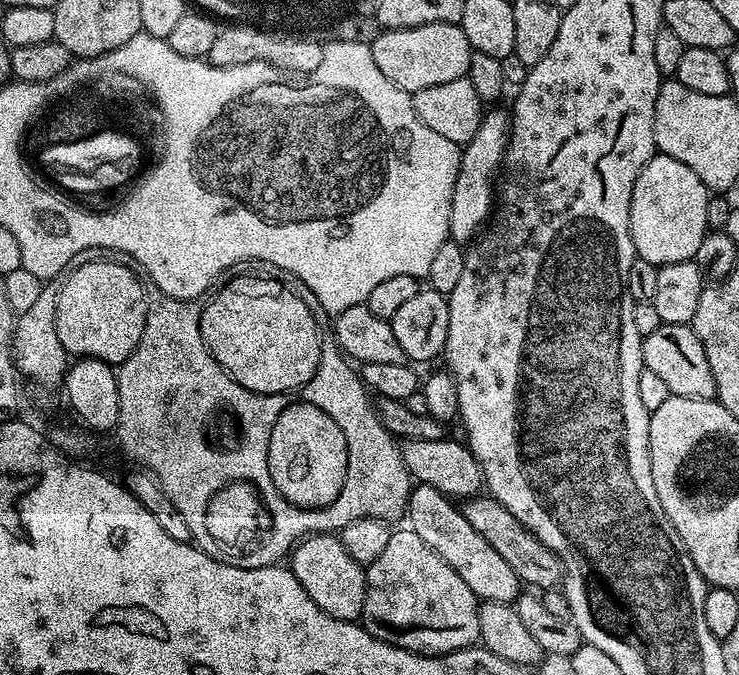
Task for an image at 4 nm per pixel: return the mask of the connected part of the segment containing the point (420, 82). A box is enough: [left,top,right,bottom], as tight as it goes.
[370,24,472,94]

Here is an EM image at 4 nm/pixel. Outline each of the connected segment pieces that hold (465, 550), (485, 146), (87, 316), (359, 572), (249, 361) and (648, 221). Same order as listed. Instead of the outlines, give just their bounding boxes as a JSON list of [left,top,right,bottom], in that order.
[[407,484,522,603],[449,111,510,244],[56,261,150,366],[290,534,368,621],[200,276,322,397],[628,154,710,266]]

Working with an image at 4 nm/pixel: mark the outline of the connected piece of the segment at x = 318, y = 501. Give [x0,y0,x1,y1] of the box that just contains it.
[267,403,349,507]

